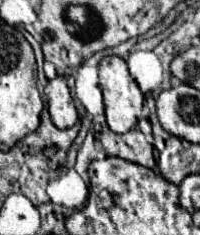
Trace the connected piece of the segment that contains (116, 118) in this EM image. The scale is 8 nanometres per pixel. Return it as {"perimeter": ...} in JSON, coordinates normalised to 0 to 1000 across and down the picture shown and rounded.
{"perimeter":[[[535,243],[495,268],[495,336],[525,438],[535,532],[575,566],[635,566],[695,515],[715,396],[655,328],[635,268],[605,243]]]}

